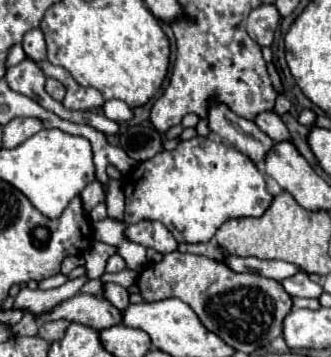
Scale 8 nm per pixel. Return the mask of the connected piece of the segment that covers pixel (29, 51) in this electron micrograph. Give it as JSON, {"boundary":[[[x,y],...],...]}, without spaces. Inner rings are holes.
{"boundary":[[[32,29],[24,35],[24,51],[32,61],[44,61],[46,59],[46,41],[44,41],[44,33],[42,29]]]}

